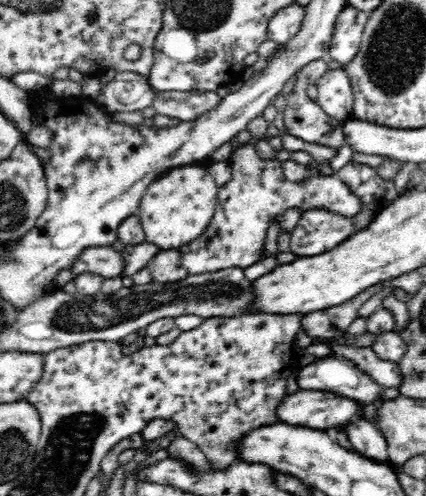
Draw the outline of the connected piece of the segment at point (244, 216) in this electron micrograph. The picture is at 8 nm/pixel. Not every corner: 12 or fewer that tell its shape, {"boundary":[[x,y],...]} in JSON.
{"boundary":[[252,139],[231,154],[208,229],[180,246],[193,274],[248,268],[289,208],[354,217],[335,175],[285,179]]}

